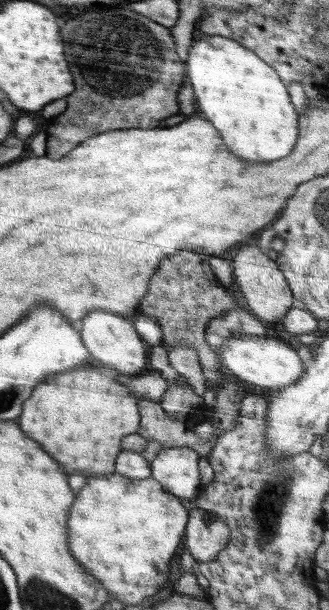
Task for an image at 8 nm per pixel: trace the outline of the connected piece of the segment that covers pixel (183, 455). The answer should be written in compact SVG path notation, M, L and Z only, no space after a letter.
M189 447L163 448L151 461L151 478L161 483L164 491L185 501L185 505L191 506L190 499L196 498L203 488L199 472L199 453Z

